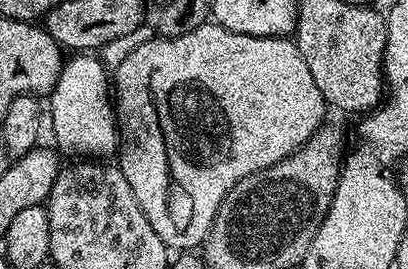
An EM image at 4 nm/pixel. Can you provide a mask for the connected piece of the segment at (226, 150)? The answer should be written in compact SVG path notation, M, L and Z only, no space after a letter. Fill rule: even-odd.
M215 21L206 22L198 29L190 29L190 33L182 33L173 39L155 37L134 49L114 70L114 106L116 123L119 127L119 169L125 175L126 181L129 182L130 189L133 190L142 213L146 213L146 221L150 221L150 225L154 225L154 233L158 233L158 237L162 237L162 241L169 249L175 249L180 253L191 252L203 244L204 238L210 233L212 222L222 201L234 189L234 185L238 185L238 181L242 181L300 150L325 122L324 111L326 112L322 93L318 93L318 84L314 81L310 68L306 66L306 61L302 61L302 53L298 53L295 42L291 38L275 39L274 37L254 37L253 35L234 33ZM134 125L140 127L138 133L134 133Z

